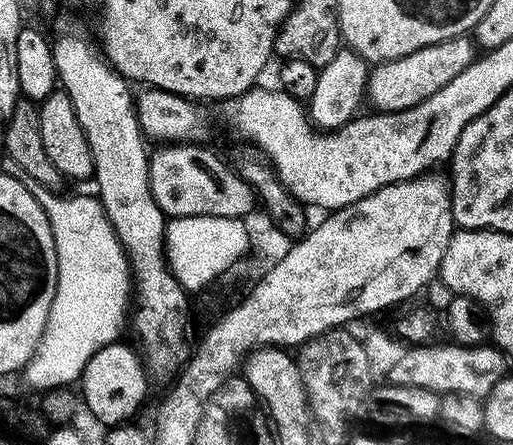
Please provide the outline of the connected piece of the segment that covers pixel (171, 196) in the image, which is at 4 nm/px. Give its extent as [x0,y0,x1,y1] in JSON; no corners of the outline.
[150,142,257,219]

